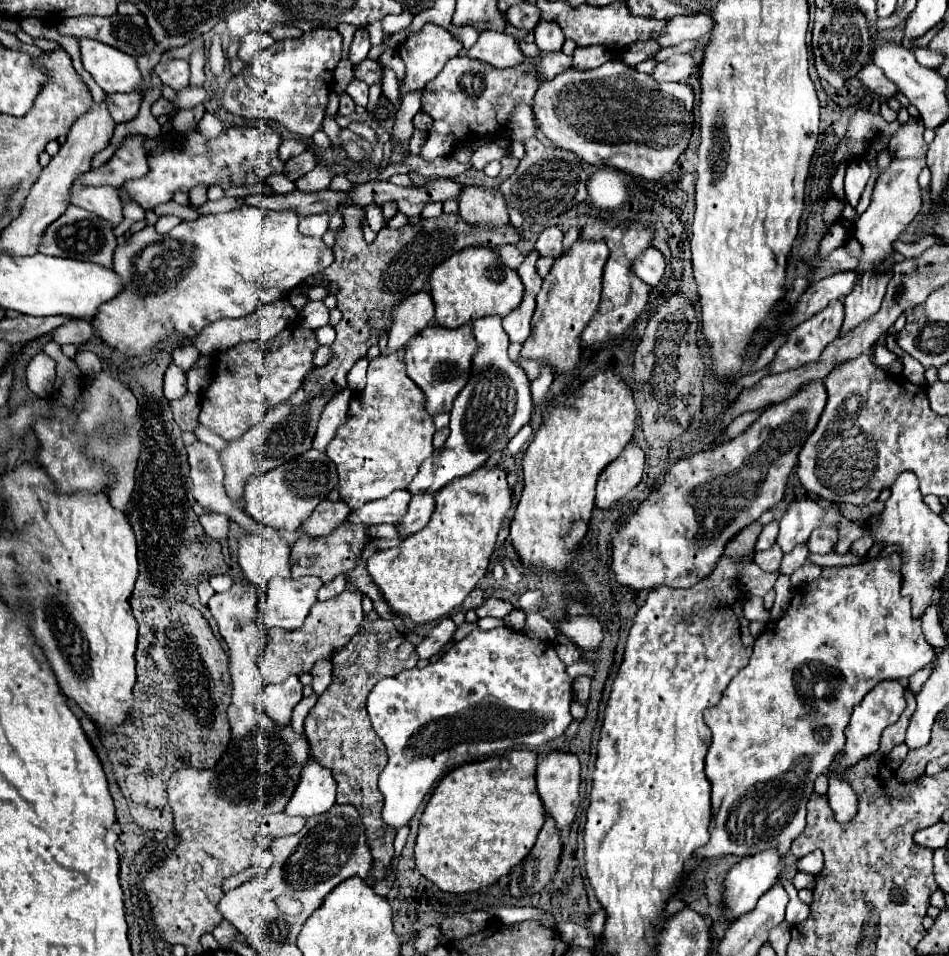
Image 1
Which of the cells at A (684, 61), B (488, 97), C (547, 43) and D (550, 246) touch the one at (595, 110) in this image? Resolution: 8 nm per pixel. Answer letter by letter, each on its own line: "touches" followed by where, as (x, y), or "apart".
A: touches (667, 81)
B: touches (545, 82)
C: apart
D: apart

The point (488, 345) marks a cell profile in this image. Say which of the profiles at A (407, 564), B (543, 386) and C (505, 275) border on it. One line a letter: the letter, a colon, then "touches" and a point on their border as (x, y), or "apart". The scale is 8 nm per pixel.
A: touches (460, 477)
B: touches (530, 395)
C: touches (488, 316)

